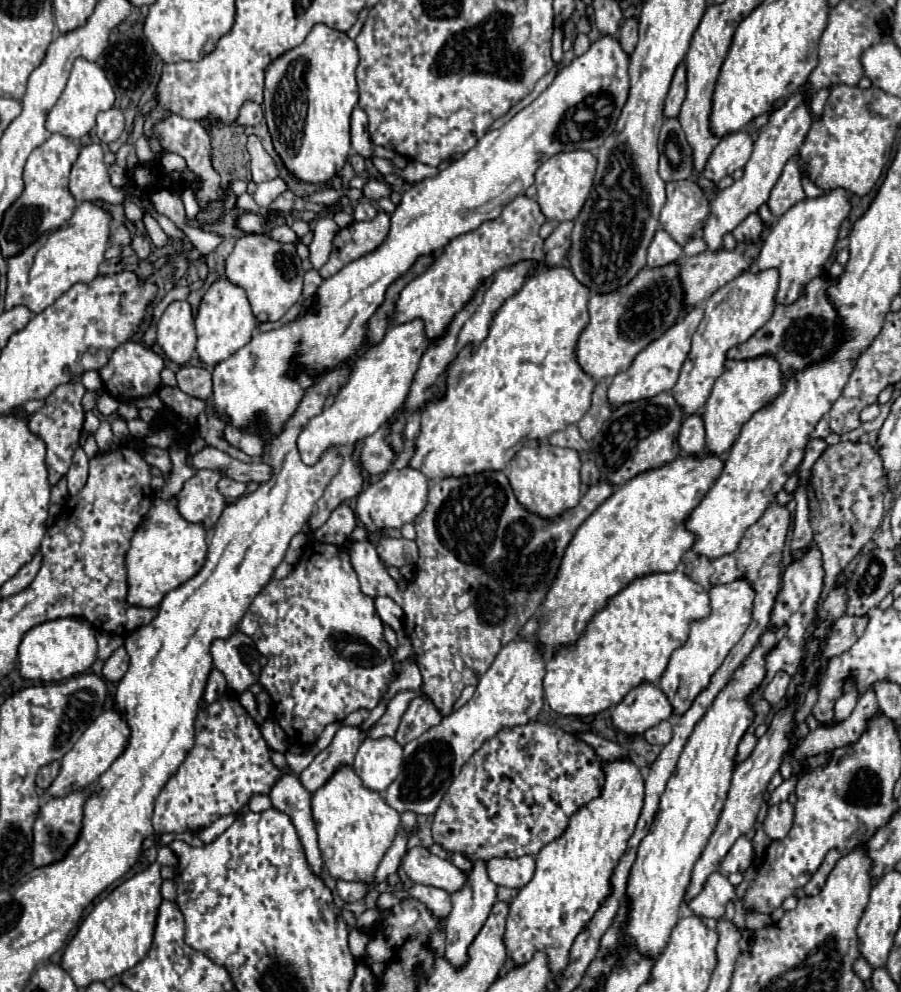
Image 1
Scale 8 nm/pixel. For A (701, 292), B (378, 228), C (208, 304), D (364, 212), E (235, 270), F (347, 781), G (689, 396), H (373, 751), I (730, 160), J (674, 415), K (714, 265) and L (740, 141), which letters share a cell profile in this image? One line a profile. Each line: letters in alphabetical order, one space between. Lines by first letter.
A K
B
C
D
E
F
G
H
I L
J

